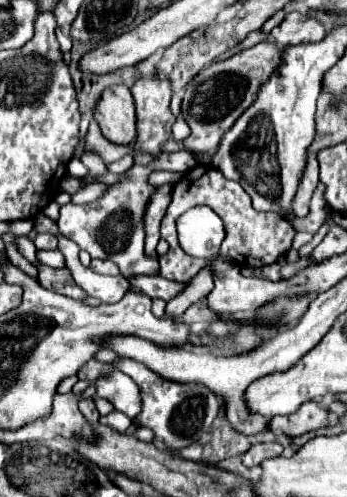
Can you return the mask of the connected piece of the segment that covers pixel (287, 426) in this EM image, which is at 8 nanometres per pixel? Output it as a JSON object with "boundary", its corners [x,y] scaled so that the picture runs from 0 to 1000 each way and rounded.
{"boundary":[[[885,807],[867,815],[867,823],[827,839],[787,839],[775,851],[781,867],[810,867],[833,879],[862,879],[890,867],[914,867],[931,859],[954,859],[948,847],[948,823],[931,811]]]}

